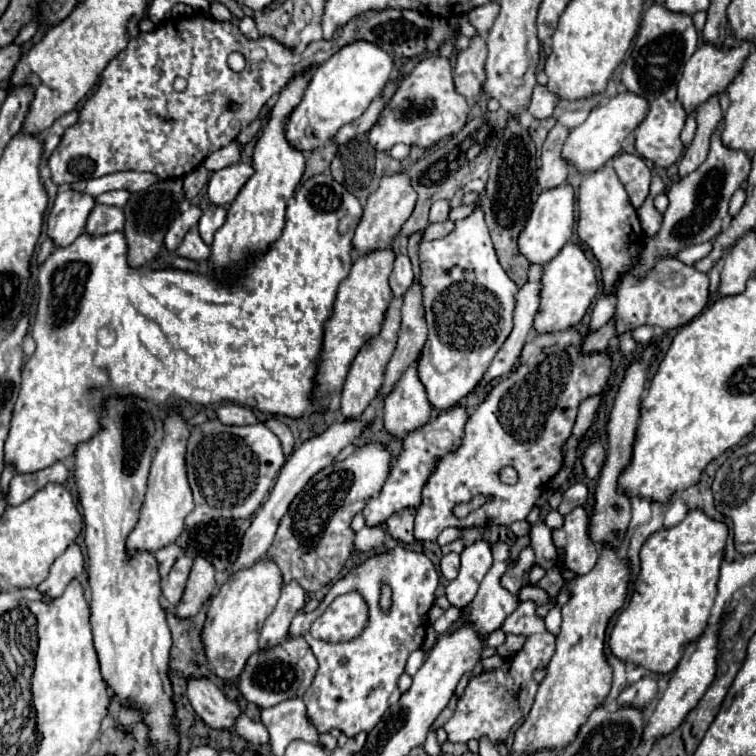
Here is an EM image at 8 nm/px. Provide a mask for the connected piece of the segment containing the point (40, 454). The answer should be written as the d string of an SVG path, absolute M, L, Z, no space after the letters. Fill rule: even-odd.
M321 174L305 180L299 190L291 196L287 202L287 222L283 228L283 236L273 244L273 248L255 258L243 272L243 282L235 288L225 288L221 282L195 272L181 272L181 270L159 270L159 272L143 272L141 268L131 268L127 264L127 240L123 232L111 232L103 236L91 236L83 232L73 244L67 248L55 248L51 256L43 262L37 274L37 282L41 288L39 294L39 306L35 324L31 328L31 336L37 344L35 354L25 362L23 366L23 384L17 398L17 404L13 408L11 428L9 436L5 440L5 464L13 466L17 474L29 474L43 470L67 456L73 456L75 446L79 442L89 440L99 430L99 418L97 410L101 406L101 400L115 394L115 396L139 396L151 402L165 402L169 396L183 398L197 404L217 404L217 402L235 402L253 410L259 410L263 414L279 414L289 418L303 418L305 414L313 412L315 408L315 372L319 368L319 356L323 348L323 328L325 322L333 314L335 294L339 282L349 274L353 264L353 232L363 216L363 208L359 204L357 196L351 196L343 184L339 184L331 174Z

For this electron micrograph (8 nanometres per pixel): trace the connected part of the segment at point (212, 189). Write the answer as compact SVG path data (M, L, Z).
M231 164L227 168L221 168L213 172L209 184L207 184L207 196L217 206L227 206L235 200L235 196L241 192L241 188L247 184L247 180L253 176L251 164Z

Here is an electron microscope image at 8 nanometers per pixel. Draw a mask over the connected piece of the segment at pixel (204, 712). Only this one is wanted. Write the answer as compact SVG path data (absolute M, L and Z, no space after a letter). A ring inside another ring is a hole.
M209 678L191 680L187 686L187 696L193 710L209 728L235 734L235 724L243 710L237 702L229 700L215 682L211 682Z

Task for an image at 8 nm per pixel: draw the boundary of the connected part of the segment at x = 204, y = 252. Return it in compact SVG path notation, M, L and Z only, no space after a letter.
M191 228L185 236L185 240L181 242L181 246L177 248L177 256L183 256L183 258L189 258L189 260L207 260L209 258L209 246L201 240L199 236L199 230L197 228Z

